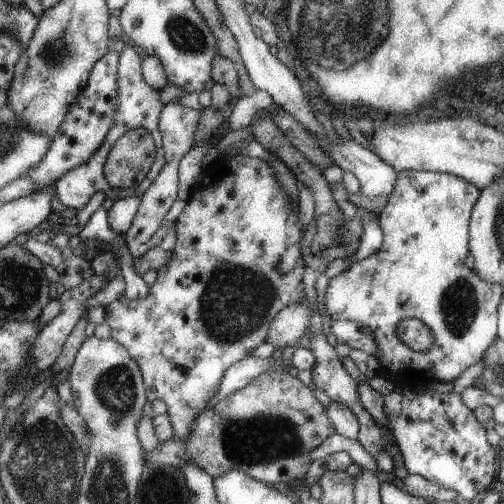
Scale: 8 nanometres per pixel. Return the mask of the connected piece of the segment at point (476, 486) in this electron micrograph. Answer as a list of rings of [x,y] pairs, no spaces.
[[[411,387],[406,394],[400,394],[399,389],[395,389],[382,398],[388,430],[409,475],[421,476],[442,488],[453,490],[469,502],[479,499],[493,485],[497,474],[495,450],[487,441],[484,426],[477,423],[473,412],[460,402],[459,394],[448,393],[440,388],[428,394],[417,394]]]

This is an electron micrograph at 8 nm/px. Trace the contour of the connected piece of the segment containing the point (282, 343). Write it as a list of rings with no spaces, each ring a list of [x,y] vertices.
[[[305,296],[303,302],[288,305],[274,318],[265,342],[273,345],[274,349],[297,346],[298,339],[309,326],[310,310]]]

